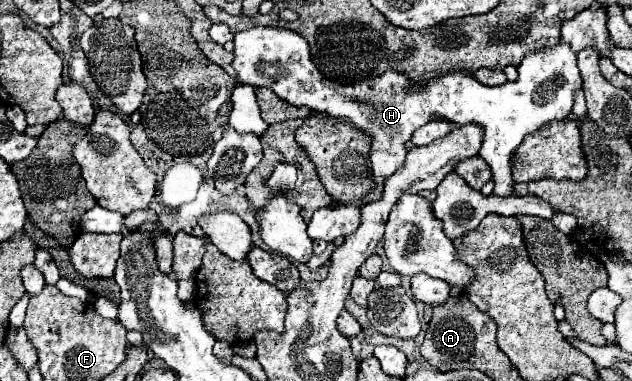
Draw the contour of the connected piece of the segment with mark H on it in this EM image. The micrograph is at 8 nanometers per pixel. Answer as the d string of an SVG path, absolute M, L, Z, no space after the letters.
M252 27L234 35L234 69L240 75L240 83L252 87L268 87L280 99L292 105L304 105L316 113L328 113L352 123L358 131L372 139L372 175L374 187L364 199L356 199L350 205L328 205L314 211L308 223L308 237L334 241L348 237L360 225L360 211L366 203L374 203L382 197L386 179L404 163L406 143L412 133L430 123L432 119L450 121L456 125L480 125L484 131L480 157L492 171L496 197L510 197L514 193L514 181L510 175L510 153L522 143L528 133L538 131L542 125L558 119L564 121L572 113L574 91L582 87L582 77L576 63L576 53L558 43L552 49L528 53L518 67L518 81L488 87L464 73L448 73L426 83L410 81L402 71L390 69L374 79L360 83L336 83L326 79L310 57L310 47L304 37L290 29Z

